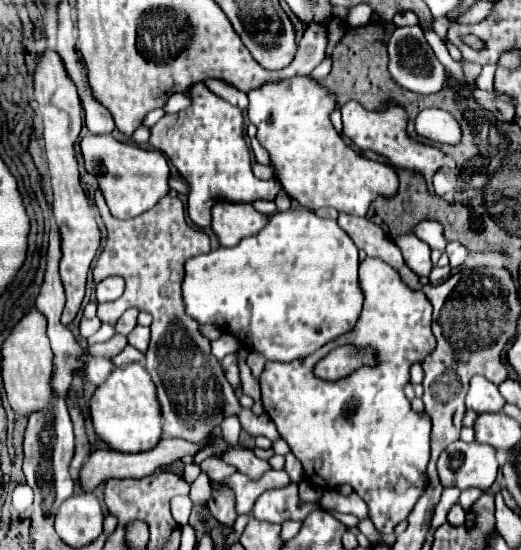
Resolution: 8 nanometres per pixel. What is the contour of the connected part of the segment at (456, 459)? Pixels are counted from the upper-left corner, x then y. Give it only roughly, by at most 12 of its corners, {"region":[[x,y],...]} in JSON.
{"region":[[451,443],[437,461],[441,485],[493,485],[491,445]]}

